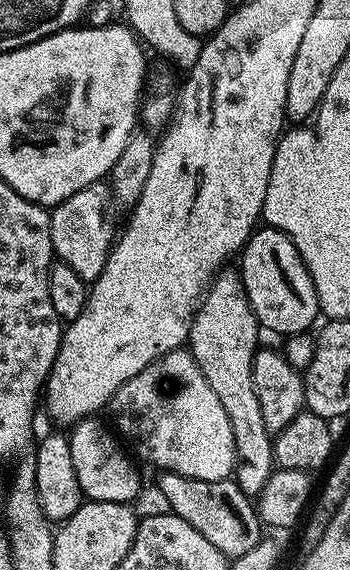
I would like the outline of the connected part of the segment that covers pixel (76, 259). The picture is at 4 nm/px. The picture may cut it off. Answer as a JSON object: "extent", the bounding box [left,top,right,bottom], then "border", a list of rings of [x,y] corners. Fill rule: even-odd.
{"extent":[50,186,109,282],"border":[[[92,186],[85,190],[77,190],[77,194],[73,194],[69,198],[65,198],[65,202],[54,205],[50,209],[51,213],[51,250],[54,259],[60,264],[69,266],[69,270],[73,270],[76,274],[81,274],[81,278],[88,282],[93,282],[101,274],[101,270],[107,261],[107,253],[109,251],[109,242],[107,244],[107,220],[103,214],[103,196],[105,200],[105,192],[102,187]]]}

